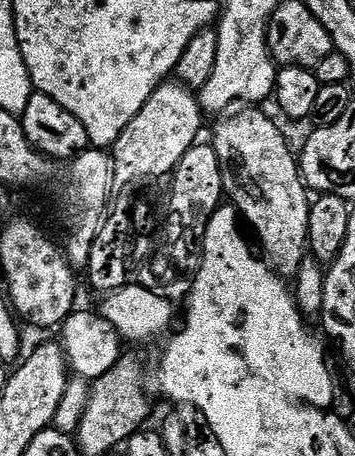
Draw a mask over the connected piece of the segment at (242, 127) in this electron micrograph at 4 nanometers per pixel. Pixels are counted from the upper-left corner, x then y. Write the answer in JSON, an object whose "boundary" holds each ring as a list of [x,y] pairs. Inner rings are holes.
{"boundary":[[[238,109],[227,114],[226,119],[214,131],[212,146],[220,161],[222,189],[229,202],[238,208],[239,216],[254,226],[258,239],[262,242],[265,258],[277,274],[294,277],[300,263],[308,254],[308,217],[310,216],[311,196],[302,178],[299,160],[290,152],[282,131],[262,112],[262,109]]]}

